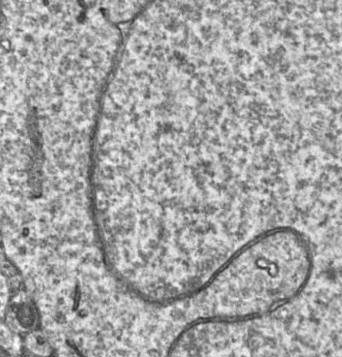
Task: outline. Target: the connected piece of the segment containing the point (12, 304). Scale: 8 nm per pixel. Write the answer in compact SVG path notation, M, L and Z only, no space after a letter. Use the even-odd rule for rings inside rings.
M23 288L13 290L3 322L21 335L39 329L38 310Z

